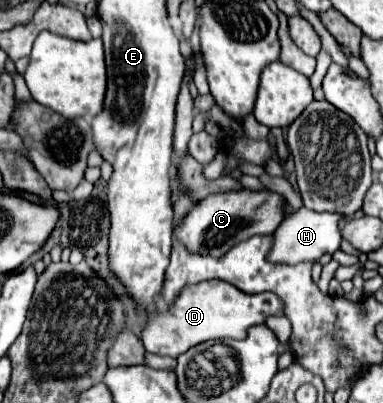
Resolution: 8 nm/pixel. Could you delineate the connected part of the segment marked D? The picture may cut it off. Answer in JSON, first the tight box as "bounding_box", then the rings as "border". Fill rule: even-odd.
{"bounding_box":[141,280,283,358],"border":[[[207,280],[183,288],[183,292],[175,298],[175,304],[171,304],[165,312],[153,308],[141,332],[141,340],[147,352],[177,358],[191,346],[207,340],[243,338],[247,336],[249,326],[263,324],[267,316],[283,316],[283,304],[271,292],[245,294],[225,280]]]}

